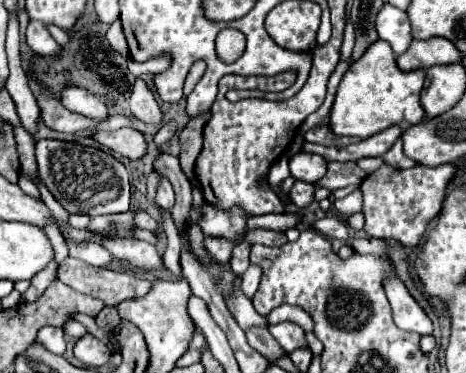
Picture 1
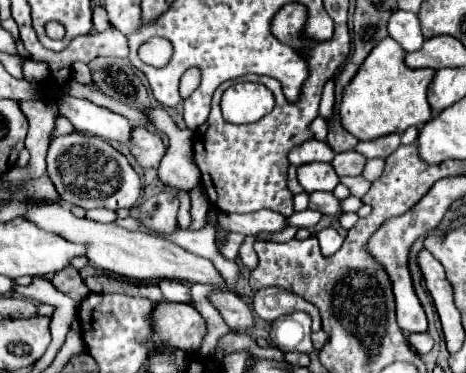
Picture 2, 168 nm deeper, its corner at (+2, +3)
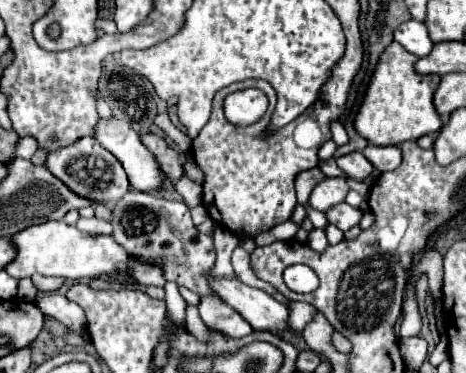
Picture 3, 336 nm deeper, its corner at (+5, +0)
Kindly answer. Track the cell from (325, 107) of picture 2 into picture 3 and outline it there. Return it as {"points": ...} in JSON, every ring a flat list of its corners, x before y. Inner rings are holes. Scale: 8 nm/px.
{"points":[[332,123,332,141,340,147,340,145,346,145,350,141,346,129,342,123]]}

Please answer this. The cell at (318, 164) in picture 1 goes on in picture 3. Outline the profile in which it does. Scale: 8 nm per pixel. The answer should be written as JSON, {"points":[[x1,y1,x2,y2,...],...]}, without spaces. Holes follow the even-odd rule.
{"points":[[330,177,330,179,322,181,322,183,312,191,308,205,310,205,312,209,318,209,318,211,324,213,324,211,328,211,328,209,334,207,334,205,344,203,348,191,350,191,350,187,348,187,346,179,332,179,332,177]]}

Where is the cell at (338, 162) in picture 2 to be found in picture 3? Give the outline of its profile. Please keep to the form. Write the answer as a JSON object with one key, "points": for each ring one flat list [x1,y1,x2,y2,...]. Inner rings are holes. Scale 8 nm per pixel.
{"points":[[360,151,348,153,348,155,340,157,340,159,336,159,336,163,338,163,338,167,340,167,346,175,350,175,350,177,354,177,354,179,364,179,364,177,368,177,368,175,374,171,372,163,370,163]]}

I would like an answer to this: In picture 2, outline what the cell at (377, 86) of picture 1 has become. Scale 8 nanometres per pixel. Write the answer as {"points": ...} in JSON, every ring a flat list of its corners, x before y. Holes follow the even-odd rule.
{"points":[[385,38,365,58,365,64,357,70,357,76,345,86,339,106,341,126,359,140,373,140,385,134,401,134,409,126,423,126,431,120,431,108,427,104,427,86,433,80,435,70,421,68,411,70,403,62,405,50,397,42]]}

